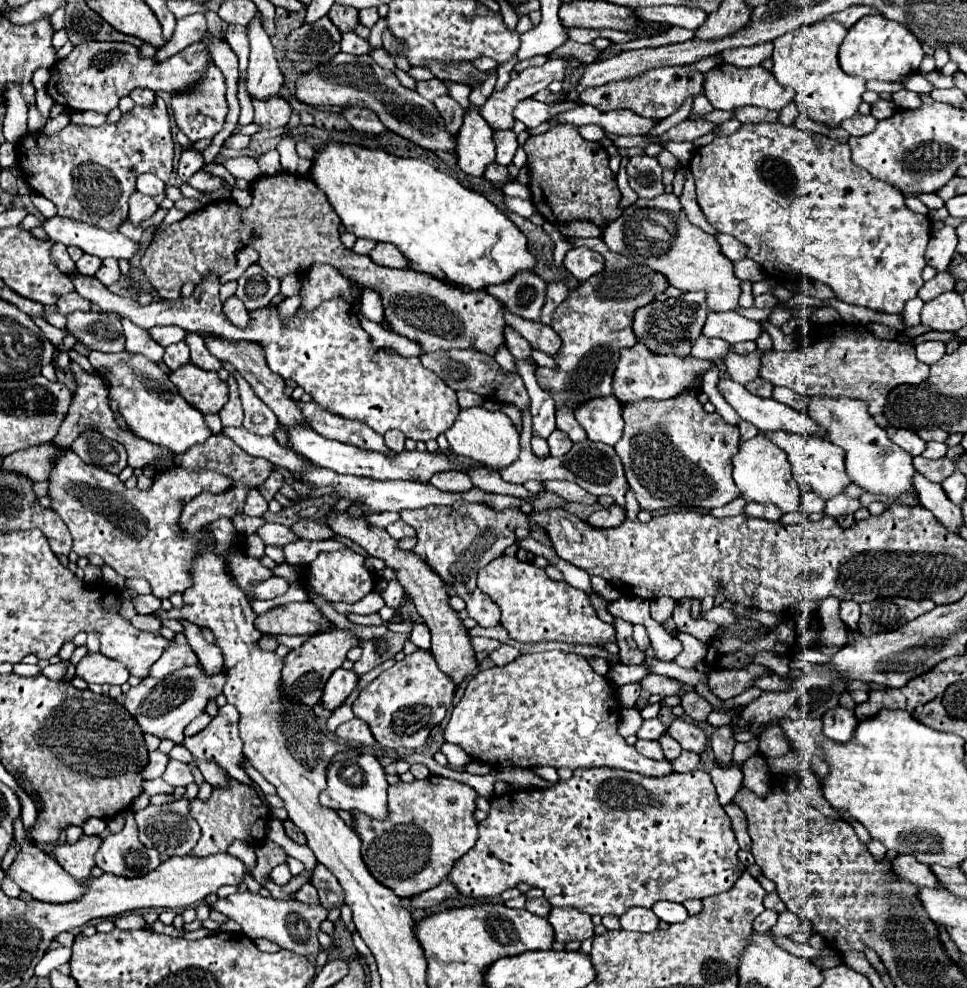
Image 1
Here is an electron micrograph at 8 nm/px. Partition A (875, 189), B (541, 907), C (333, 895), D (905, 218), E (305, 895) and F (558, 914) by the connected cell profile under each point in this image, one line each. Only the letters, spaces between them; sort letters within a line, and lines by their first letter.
A D
B
C
E
F

